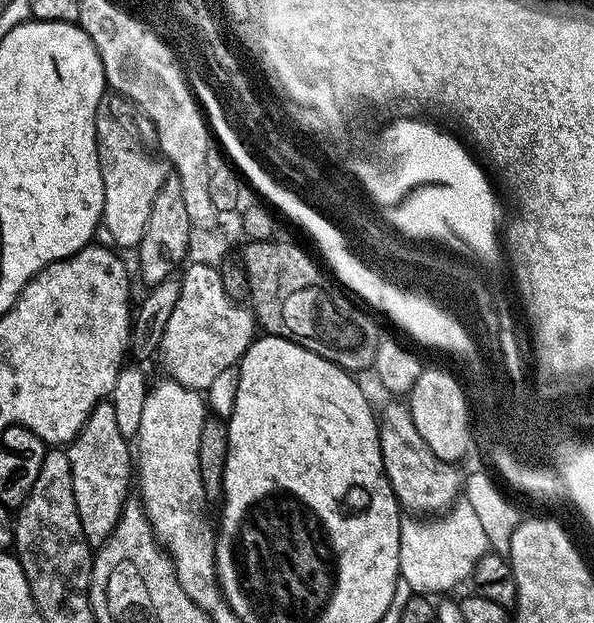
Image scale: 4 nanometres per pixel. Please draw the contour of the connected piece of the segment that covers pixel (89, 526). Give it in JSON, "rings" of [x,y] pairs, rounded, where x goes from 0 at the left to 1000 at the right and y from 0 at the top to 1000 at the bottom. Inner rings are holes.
{"rings":[[[185,642],[163,647],[143,674],[136,693],[111,717],[116,758],[123,764],[123,803],[130,803],[130,828],[136,828],[136,848],[146,870],[165,880],[197,848],[197,835],[207,827],[207,811],[224,787],[224,722],[217,706],[204,700],[204,685],[190,661]]]}

